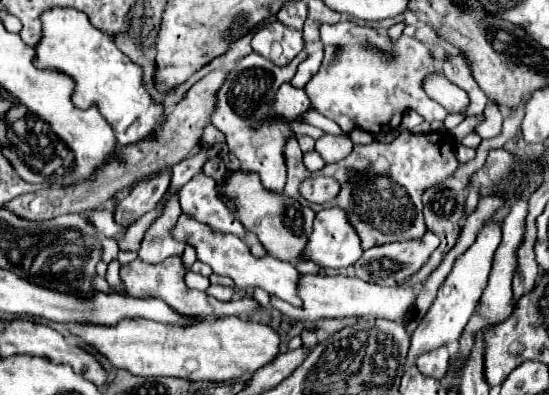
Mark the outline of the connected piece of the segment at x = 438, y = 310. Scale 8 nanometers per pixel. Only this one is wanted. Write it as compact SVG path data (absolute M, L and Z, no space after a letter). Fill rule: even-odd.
M487 221L479 233L475 243L461 255L455 259L451 273L447 275L447 279L443 281L441 289L437 291L437 297L433 301L433 305L429 307L427 315L421 319L419 327L413 331L411 335L411 349L409 349L409 361L415 361L417 355L421 355L423 351L435 349L439 345L445 345L449 341L457 341L467 325L467 321L471 319L471 315L475 313L475 307L485 291L489 273L491 273L491 263L495 257L495 251L501 243L501 225L497 221Z

